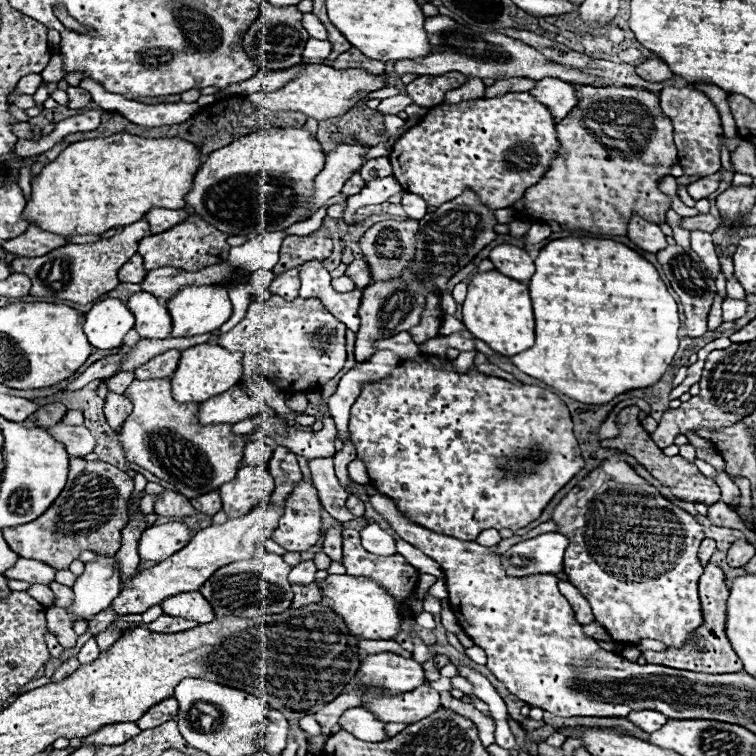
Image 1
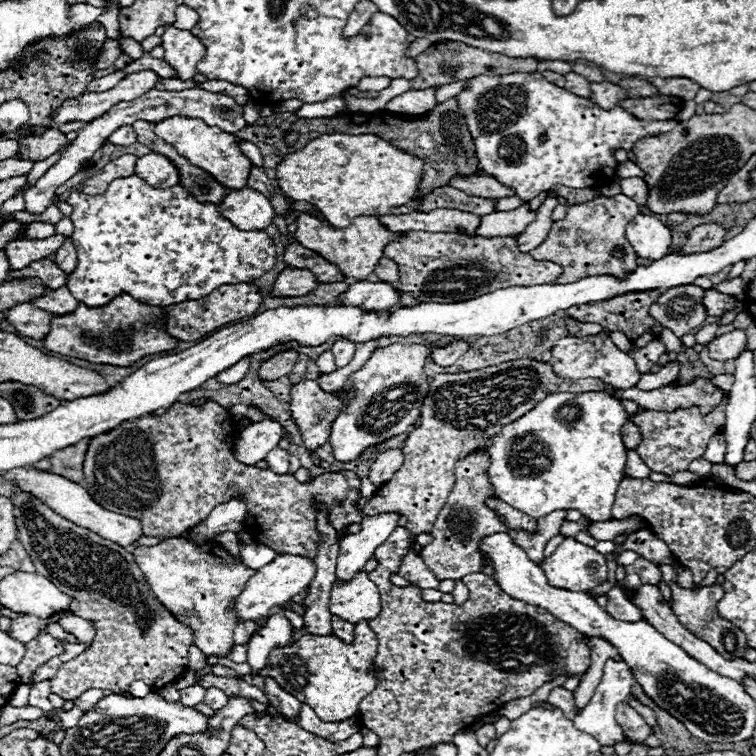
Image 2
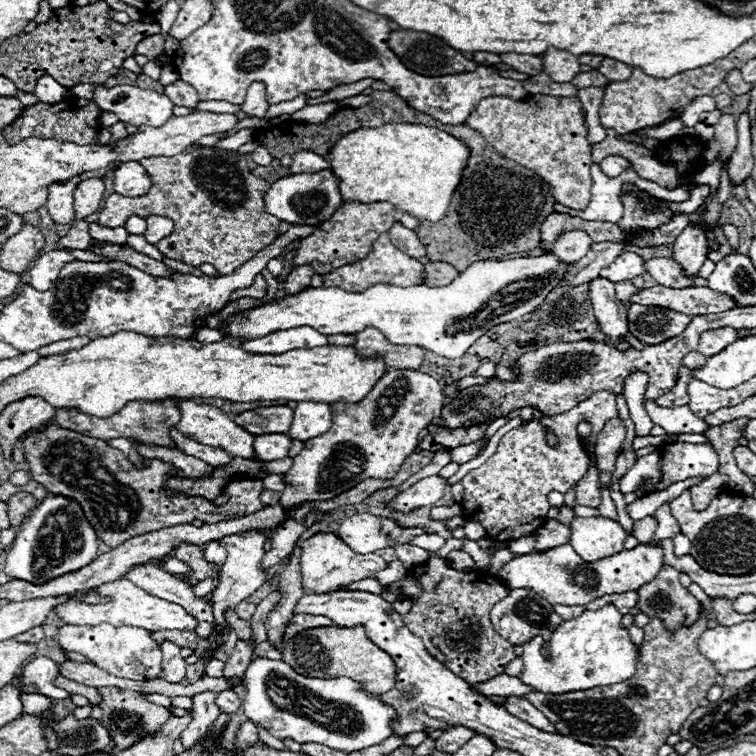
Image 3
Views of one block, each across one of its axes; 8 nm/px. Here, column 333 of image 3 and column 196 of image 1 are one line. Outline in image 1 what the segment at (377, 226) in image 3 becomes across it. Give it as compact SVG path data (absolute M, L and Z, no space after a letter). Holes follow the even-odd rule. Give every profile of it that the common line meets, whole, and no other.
M190 214L186 222L158 234L156 240L150 240L150 236L142 238L138 244L138 254L144 258L146 270L154 270L154 268L162 268L162 266L174 266L174 268L182 268L188 272L196 272L198 268L214 266L214 264L228 260L230 246L226 242L226 238L228 238L226 234L222 234L214 226L206 224L200 216Z

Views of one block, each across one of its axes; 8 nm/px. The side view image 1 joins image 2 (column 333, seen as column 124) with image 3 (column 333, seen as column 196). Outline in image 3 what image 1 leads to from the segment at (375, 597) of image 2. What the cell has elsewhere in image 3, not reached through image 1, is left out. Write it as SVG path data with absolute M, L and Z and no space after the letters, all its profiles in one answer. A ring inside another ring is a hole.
M318 532L312 538L304 540L300 564L302 564L302 584L304 584L304 588L312 590L314 594L334 592L340 586L358 582L362 578L370 578L388 566L388 562L378 554L356 554L334 532Z

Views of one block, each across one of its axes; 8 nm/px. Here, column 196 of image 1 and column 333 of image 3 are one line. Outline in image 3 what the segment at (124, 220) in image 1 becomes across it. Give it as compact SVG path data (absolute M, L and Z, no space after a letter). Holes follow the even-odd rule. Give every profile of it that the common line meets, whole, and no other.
M398 122L398 124L382 124L378 128L354 130L346 134L342 140L338 140L326 158L330 160L332 172L340 178L340 194L344 196L344 200L390 202L396 210L402 210L418 220L438 222L448 212L450 200L468 164L468 156L470 156L468 146L462 140L450 136L448 132L424 124Z

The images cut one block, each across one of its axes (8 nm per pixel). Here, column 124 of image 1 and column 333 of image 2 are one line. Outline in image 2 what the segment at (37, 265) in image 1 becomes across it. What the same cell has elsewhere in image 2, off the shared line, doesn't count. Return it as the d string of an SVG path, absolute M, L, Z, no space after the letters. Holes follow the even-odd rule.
M300 212L296 218L296 224L298 224L298 230L294 232L294 238L298 244L318 252L328 262L336 264L346 278L354 278L358 282L366 280L368 274L374 272L378 260L382 258L382 248L398 236L394 232L388 232L378 222L378 216L358 216L356 220L352 220L352 224L348 228L334 228L334 226L322 222L316 214Z

